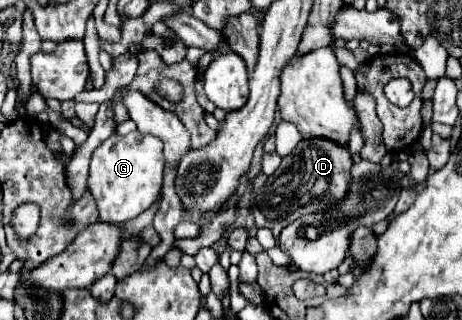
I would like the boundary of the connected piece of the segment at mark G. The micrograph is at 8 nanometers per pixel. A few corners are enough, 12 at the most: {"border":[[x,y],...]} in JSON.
{"border":[[110,135],[90,161],[100,221],[124,225],[162,189],[162,141]]}

